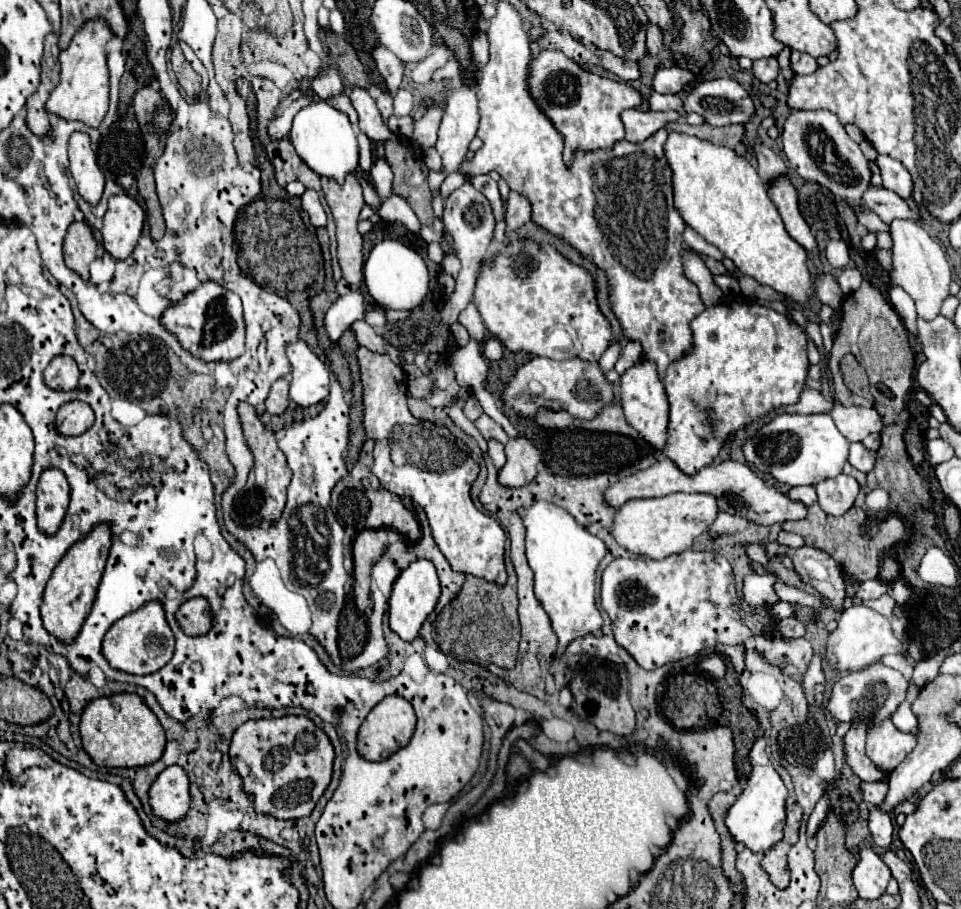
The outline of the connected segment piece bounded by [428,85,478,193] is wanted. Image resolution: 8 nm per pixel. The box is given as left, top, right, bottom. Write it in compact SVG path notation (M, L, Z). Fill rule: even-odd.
M458 85L446 91L446 105L444 105L444 117L438 129L438 141L436 141L436 151L442 157L442 169L440 171L430 171L428 173L428 187L430 193L436 193L442 185L442 181L460 169L466 153L468 153L468 145L474 139L478 129L478 103L476 103L476 93L472 87L468 85Z

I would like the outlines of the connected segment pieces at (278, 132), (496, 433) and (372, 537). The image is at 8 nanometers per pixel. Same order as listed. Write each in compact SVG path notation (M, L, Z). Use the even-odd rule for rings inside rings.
M304 95L304 97L300 97L298 101L291 103L284 99L280 105L280 113L278 113L276 119L268 125L268 137L270 137L272 141L288 139L292 126L292 117L294 117L302 107L306 107L308 103L310 103L310 97L308 97L308 95Z
M485 413L475 421L475 425L482 435L484 435L486 441L496 439L496 441L500 441L500 443L504 443L504 445L508 443L508 435L504 433L504 429L502 429L496 421L492 421L492 419Z
M364 529L358 533L352 545L352 557L354 557L354 603L358 611L364 611L368 607L368 595L370 595L370 571L372 561L382 555L386 545L386 529Z

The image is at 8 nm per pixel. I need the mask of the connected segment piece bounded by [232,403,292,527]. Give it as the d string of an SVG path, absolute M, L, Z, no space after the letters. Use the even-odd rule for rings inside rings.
M240 403L238 405L238 415L240 415L240 423L242 423L242 431L244 431L244 439L254 455L254 467L248 475L248 483L246 487L236 495L234 499L234 507L232 507L232 521L240 523L242 527L254 527L262 521L268 521L268 523L278 523L282 511L284 511L284 505L286 505L286 487L290 483L290 477L292 477L292 471L286 463L286 457L284 453L278 449L276 445L276 439L274 439L274 433L270 433L260 417L256 415L256 411L248 405L248 403Z

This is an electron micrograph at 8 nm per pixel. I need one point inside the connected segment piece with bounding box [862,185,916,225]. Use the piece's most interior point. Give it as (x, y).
(884, 203)

